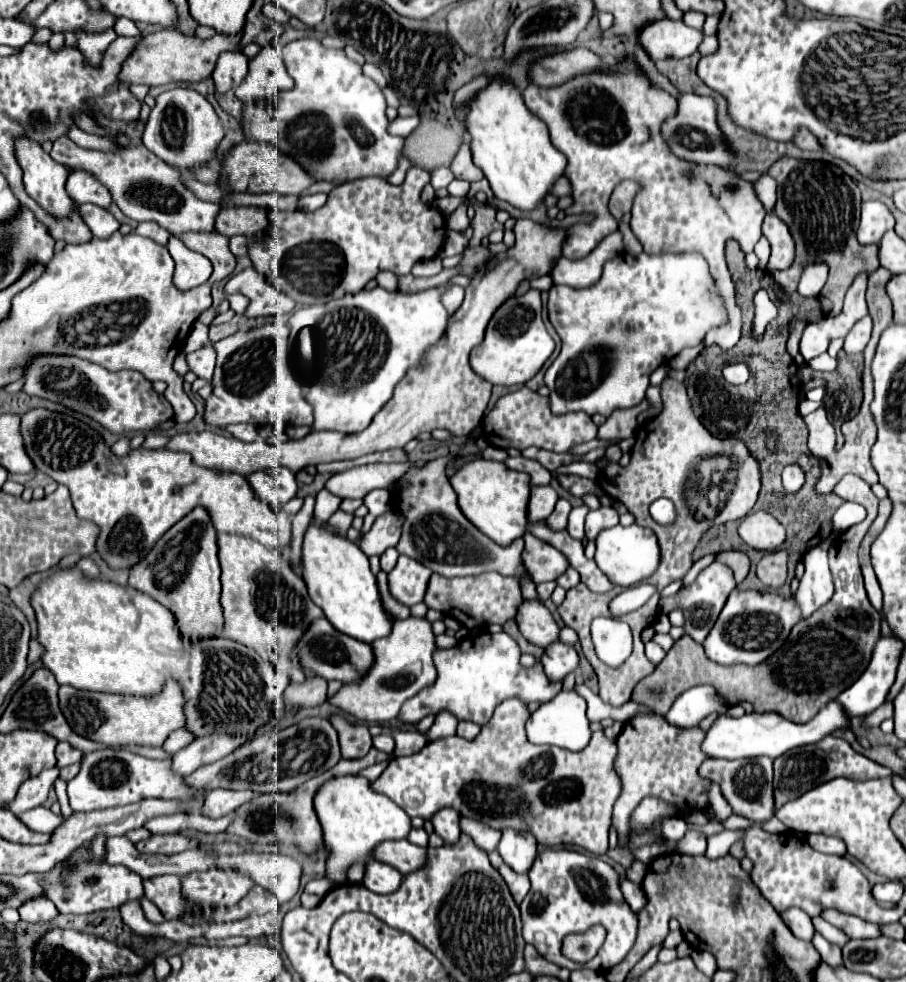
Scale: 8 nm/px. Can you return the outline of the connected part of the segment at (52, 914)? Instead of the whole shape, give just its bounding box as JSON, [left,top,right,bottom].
[20,898,60,922]

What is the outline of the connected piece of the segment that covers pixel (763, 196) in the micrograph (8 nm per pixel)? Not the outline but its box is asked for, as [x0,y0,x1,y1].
[756,174,776,214]

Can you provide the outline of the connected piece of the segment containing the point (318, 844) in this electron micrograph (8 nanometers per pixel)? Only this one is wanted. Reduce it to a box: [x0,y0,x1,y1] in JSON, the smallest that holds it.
[228,758,368,852]

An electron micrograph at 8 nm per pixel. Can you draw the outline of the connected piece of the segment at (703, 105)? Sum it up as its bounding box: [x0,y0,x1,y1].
[664,94,740,168]

